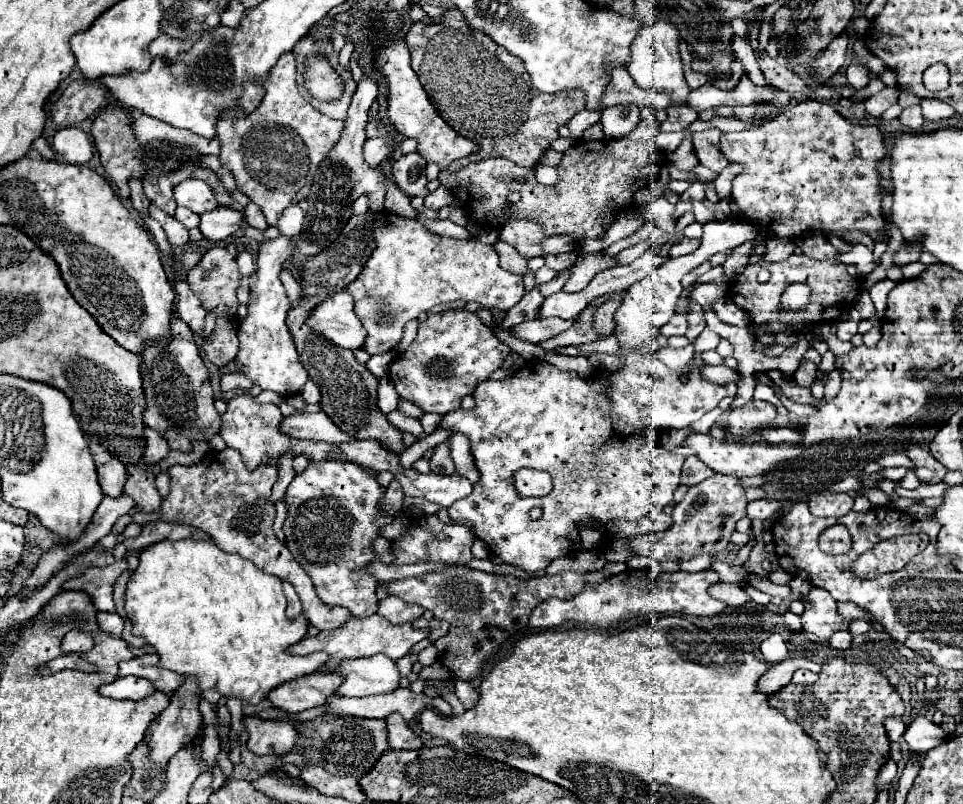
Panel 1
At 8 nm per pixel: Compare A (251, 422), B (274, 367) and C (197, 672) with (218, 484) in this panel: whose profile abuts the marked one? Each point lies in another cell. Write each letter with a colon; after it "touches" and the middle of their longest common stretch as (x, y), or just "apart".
A: touches (244, 462)
B: apart
C: touches (245, 559)

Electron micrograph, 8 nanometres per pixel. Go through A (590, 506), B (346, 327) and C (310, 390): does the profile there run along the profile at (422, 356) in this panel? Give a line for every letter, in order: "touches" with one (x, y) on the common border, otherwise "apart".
A: touches (478, 384)
B: apart
C: apart

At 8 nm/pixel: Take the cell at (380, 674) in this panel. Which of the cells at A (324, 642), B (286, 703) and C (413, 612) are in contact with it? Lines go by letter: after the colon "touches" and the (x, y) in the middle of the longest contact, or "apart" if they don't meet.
A: touches (366, 657)
B: touches (342, 682)
C: apart

